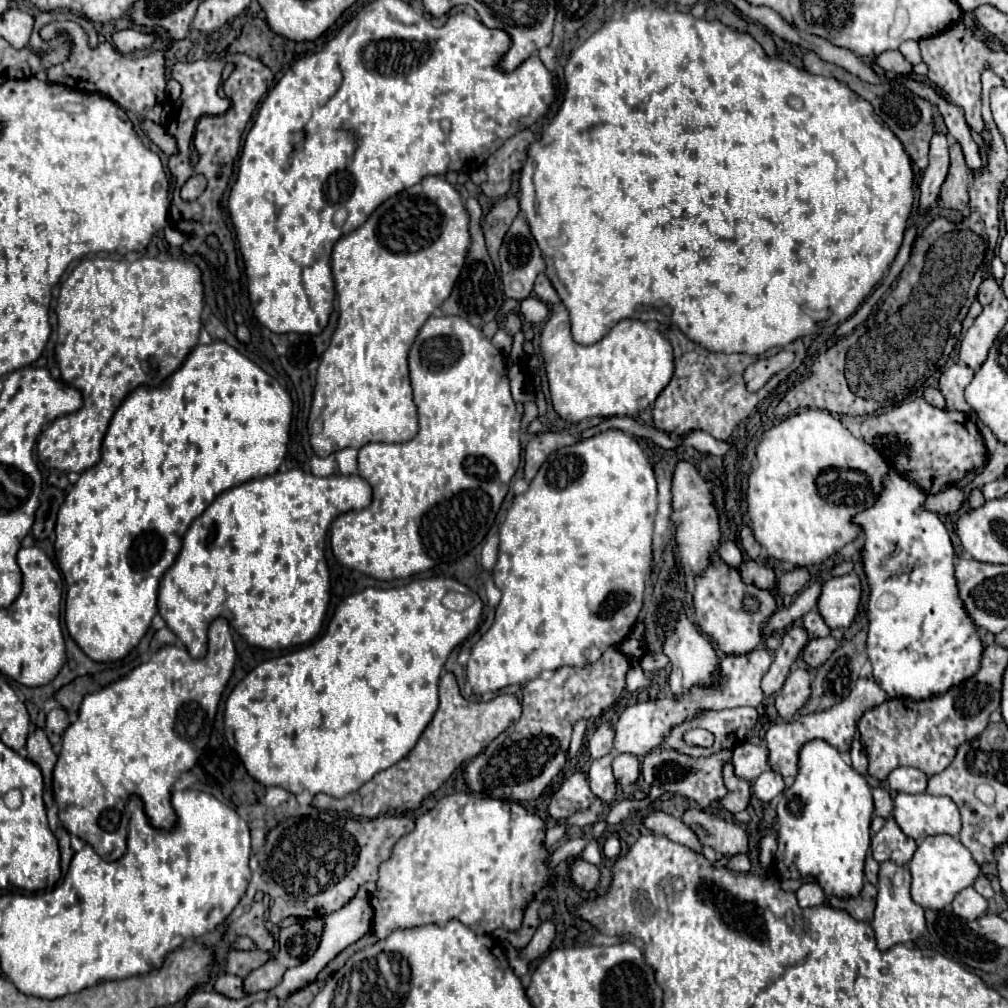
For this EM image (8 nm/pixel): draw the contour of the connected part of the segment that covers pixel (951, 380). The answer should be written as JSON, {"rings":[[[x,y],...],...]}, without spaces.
{"rings":[[[962,362],[950,366],[942,372],[940,392],[946,398],[946,408],[948,410],[958,410],[958,412],[964,412],[964,414],[972,412],[972,408],[964,400],[964,390],[970,384],[972,378],[974,378],[974,370],[968,368],[966,364],[962,364]]]}

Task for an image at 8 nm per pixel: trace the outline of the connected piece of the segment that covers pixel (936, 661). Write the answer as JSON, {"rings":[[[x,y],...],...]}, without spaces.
{"rings":[[[890,470],[886,484],[884,484],[884,492],[880,494],[878,502],[860,512],[858,516],[854,516],[854,522],[862,526],[864,536],[866,536],[866,546],[864,546],[864,570],[870,582],[870,602],[868,602],[868,642],[866,642],[866,650],[868,650],[868,658],[872,662],[874,668],[874,682],[888,694],[888,698],[912,698],[912,700],[924,700],[924,698],[932,698],[932,696],[940,696],[946,694],[952,686],[972,678],[972,674],[976,674],[976,670],[980,670],[980,658],[984,656],[984,644],[978,632],[978,626],[972,622],[968,610],[964,610],[964,602],[960,602],[960,592],[956,586],[956,576],[954,576],[954,548],[948,536],[948,530],[944,528],[944,524],[940,522],[938,514],[932,514],[924,508],[924,500],[926,494],[916,488],[912,482],[908,482],[906,476],[896,474],[894,470]]]}

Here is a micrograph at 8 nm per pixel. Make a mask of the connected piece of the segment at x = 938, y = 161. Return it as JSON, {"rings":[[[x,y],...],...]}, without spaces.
{"rings":[[[934,134],[930,142],[930,164],[920,182],[920,212],[938,200],[940,186],[948,174],[948,138],[946,134]]]}

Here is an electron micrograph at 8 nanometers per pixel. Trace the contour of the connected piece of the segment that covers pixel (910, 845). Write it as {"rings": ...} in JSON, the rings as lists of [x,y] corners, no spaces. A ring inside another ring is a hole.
{"rings":[[[888,818],[888,822],[884,824],[884,828],[873,836],[871,839],[873,858],[882,863],[884,861],[896,862],[900,866],[906,866],[912,860],[912,854],[916,852],[916,842],[912,838],[908,838],[898,824],[894,822],[894,818]],[[880,846],[886,846],[888,850],[880,850]]]}

